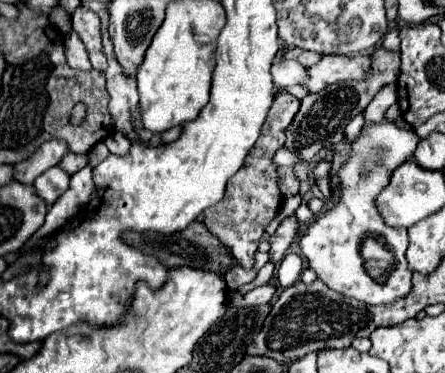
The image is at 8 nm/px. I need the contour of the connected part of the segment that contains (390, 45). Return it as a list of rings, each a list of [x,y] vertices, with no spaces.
[[[399,28],[387,32],[387,36],[383,38],[383,48],[389,52],[399,52]]]

